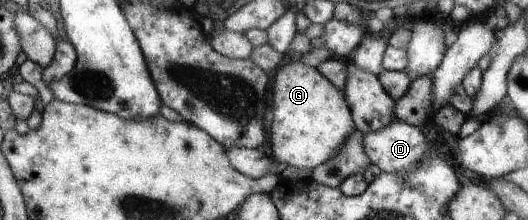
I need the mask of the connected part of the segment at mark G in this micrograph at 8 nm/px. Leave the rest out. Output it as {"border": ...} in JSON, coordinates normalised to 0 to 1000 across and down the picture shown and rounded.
{"border":[[[566,273],[528,300],[517,355],[521,368],[519,391],[513,391],[513,523],[506,582],[511,595],[508,700],[527,745],[540,741],[544,755],[568,768],[593,773],[612,750],[612,736],[627,732],[627,718],[642,695],[642,673],[653,659],[657,627],[674,591],[670,536],[650,414],[638,409],[631,373],[608,336],[600,309],[578,295]]]}

